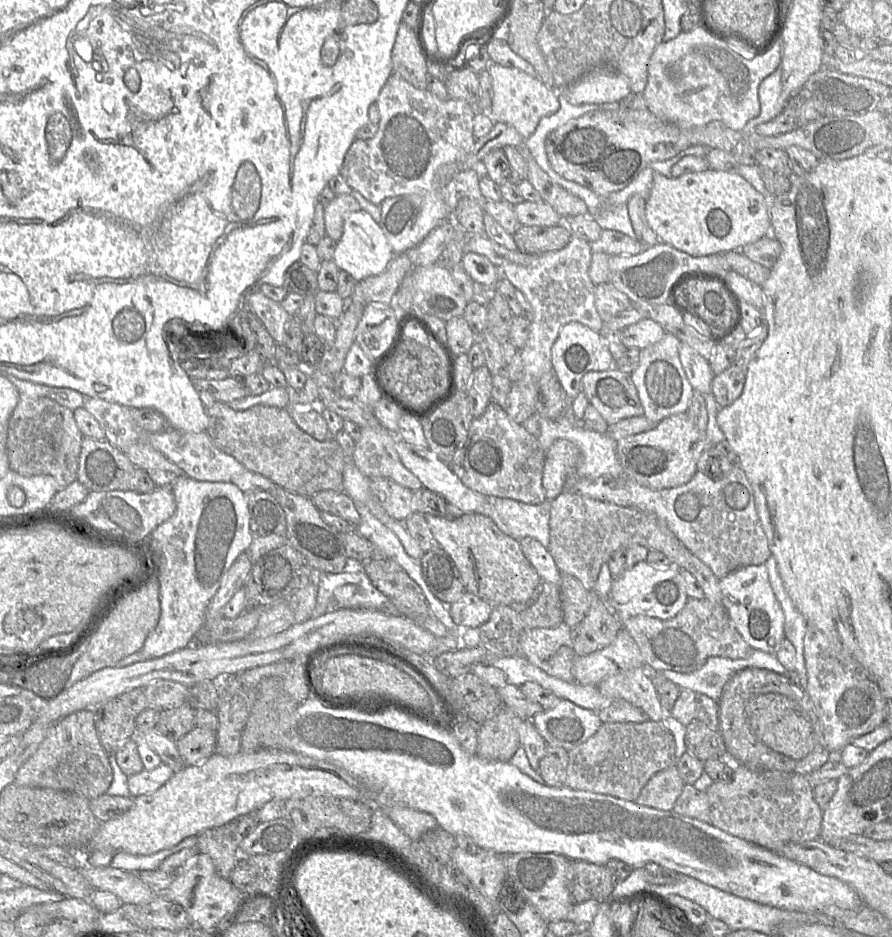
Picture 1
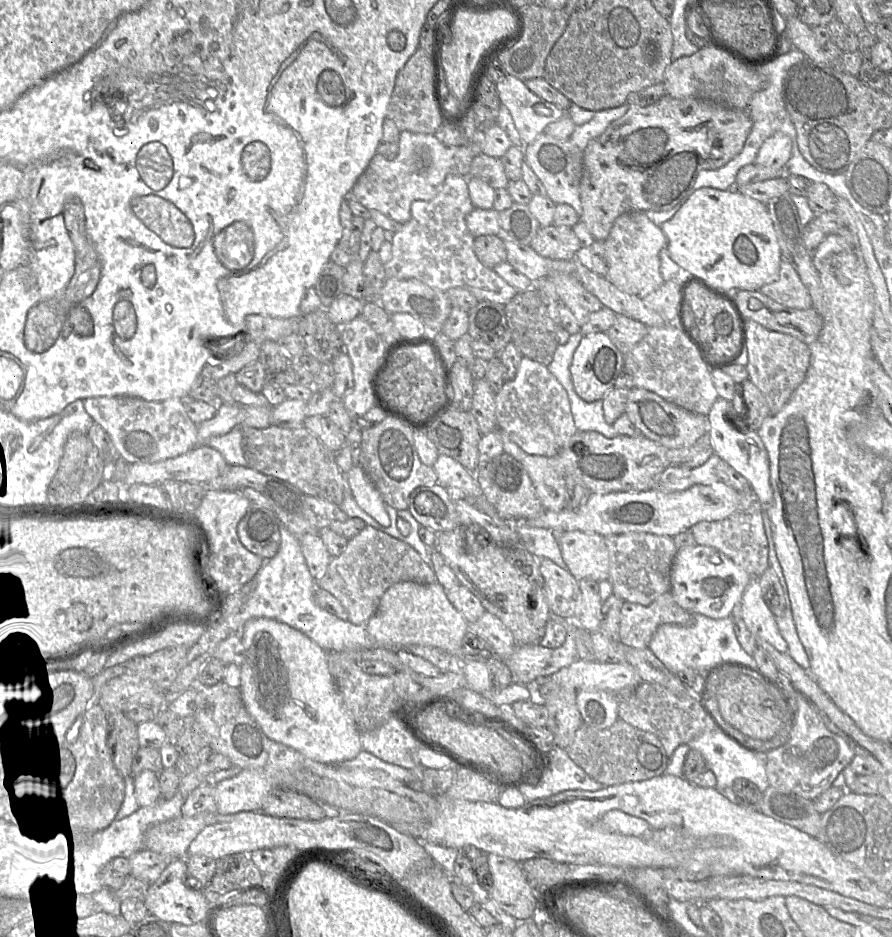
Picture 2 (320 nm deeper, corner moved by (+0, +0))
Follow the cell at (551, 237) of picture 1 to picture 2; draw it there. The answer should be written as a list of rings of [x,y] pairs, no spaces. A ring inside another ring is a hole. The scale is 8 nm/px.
[[[552,224],[541,227],[529,246],[542,257],[569,260],[575,258],[582,244],[571,227]]]

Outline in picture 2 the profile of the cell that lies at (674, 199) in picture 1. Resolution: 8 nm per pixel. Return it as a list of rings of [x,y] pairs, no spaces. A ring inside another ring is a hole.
[[[702,187],[695,190],[676,214],[660,228],[667,238],[666,248],[670,258],[685,272],[703,278],[721,292],[760,290],[779,277],[781,250],[766,205],[736,189]]]

